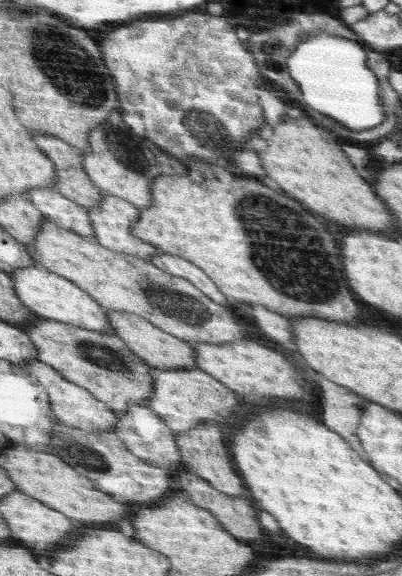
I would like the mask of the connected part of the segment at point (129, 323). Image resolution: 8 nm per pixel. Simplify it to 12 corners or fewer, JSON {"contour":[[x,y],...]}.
{"contour":[[136,315],[111,331],[150,367],[197,368],[195,349]]}

